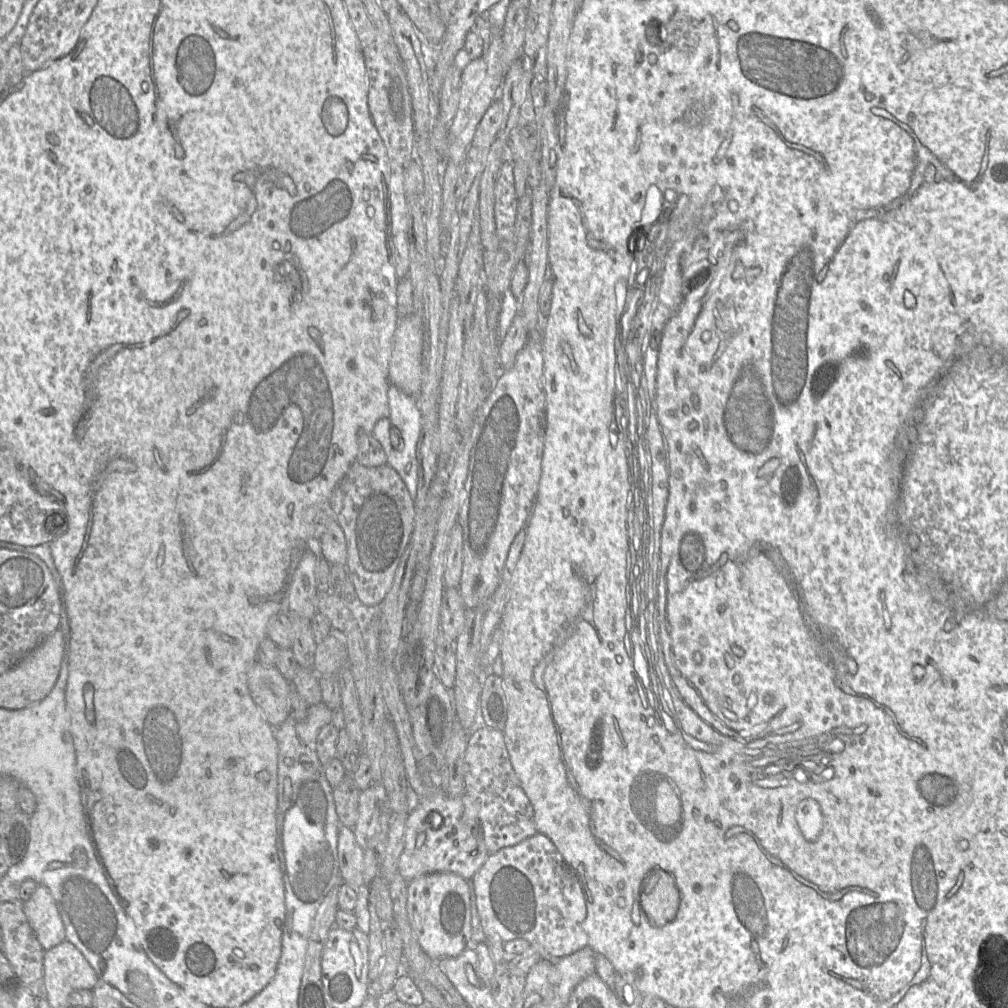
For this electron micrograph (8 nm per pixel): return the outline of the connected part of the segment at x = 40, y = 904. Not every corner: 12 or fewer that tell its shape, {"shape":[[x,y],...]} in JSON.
{"shape":[[47,886],[22,909],[44,950],[66,940]]}

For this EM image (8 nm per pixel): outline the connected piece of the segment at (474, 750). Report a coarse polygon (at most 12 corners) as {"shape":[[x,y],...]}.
{"shape":[[503,731],[468,734],[463,821],[489,853],[537,833]]}

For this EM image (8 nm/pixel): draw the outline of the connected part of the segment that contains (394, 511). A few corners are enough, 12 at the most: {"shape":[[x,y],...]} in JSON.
{"shape":[[356,461],[329,505],[358,601],[377,607],[414,529],[388,464]]}

